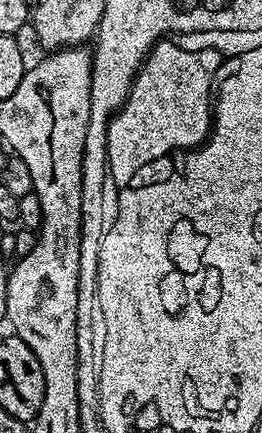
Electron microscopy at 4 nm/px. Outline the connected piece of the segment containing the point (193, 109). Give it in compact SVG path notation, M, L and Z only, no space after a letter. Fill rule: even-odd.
M159 41L150 50L134 79L130 95L108 125L108 157L114 182L145 172L152 161L176 151L202 146L212 126L212 92L223 56L210 51L188 51L176 43Z

